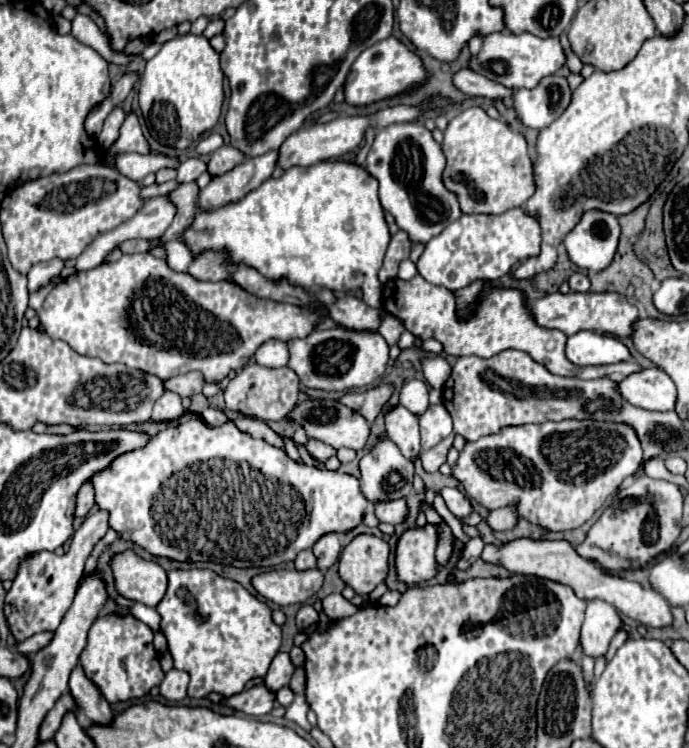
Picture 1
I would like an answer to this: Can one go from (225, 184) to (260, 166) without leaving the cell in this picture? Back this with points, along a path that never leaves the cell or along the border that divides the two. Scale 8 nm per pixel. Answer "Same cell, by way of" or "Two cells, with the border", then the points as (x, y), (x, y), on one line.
Same cell, by way of (243, 190), (254, 181)

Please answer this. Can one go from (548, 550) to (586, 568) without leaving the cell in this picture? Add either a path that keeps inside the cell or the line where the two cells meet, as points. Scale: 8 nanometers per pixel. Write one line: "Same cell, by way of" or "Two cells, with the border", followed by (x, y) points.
Same cell, by way of (569, 554)

